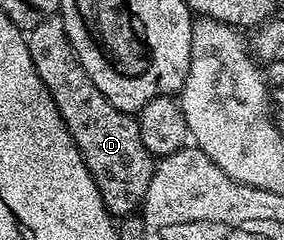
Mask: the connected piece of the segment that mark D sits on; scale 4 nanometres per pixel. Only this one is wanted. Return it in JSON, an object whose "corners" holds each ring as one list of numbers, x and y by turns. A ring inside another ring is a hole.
{"corners":[[52,16,37,24,26,35,26,40,29,56,33,60,33,68,37,68,37,76,41,76,49,96,53,96,53,104,57,104,61,112,61,120,65,120,65,128,69,128,69,136,73,136,75,146,81,152,97,188,101,191,101,200,105,208,119,220,134,215,143,205,143,197,151,183,151,174,157,165,156,159,142,143,138,117,113,108,113,104,109,104,109,100,101,96,97,84,89,80,89,72,81,68,81,60,77,60,69,44,62,17]]}

